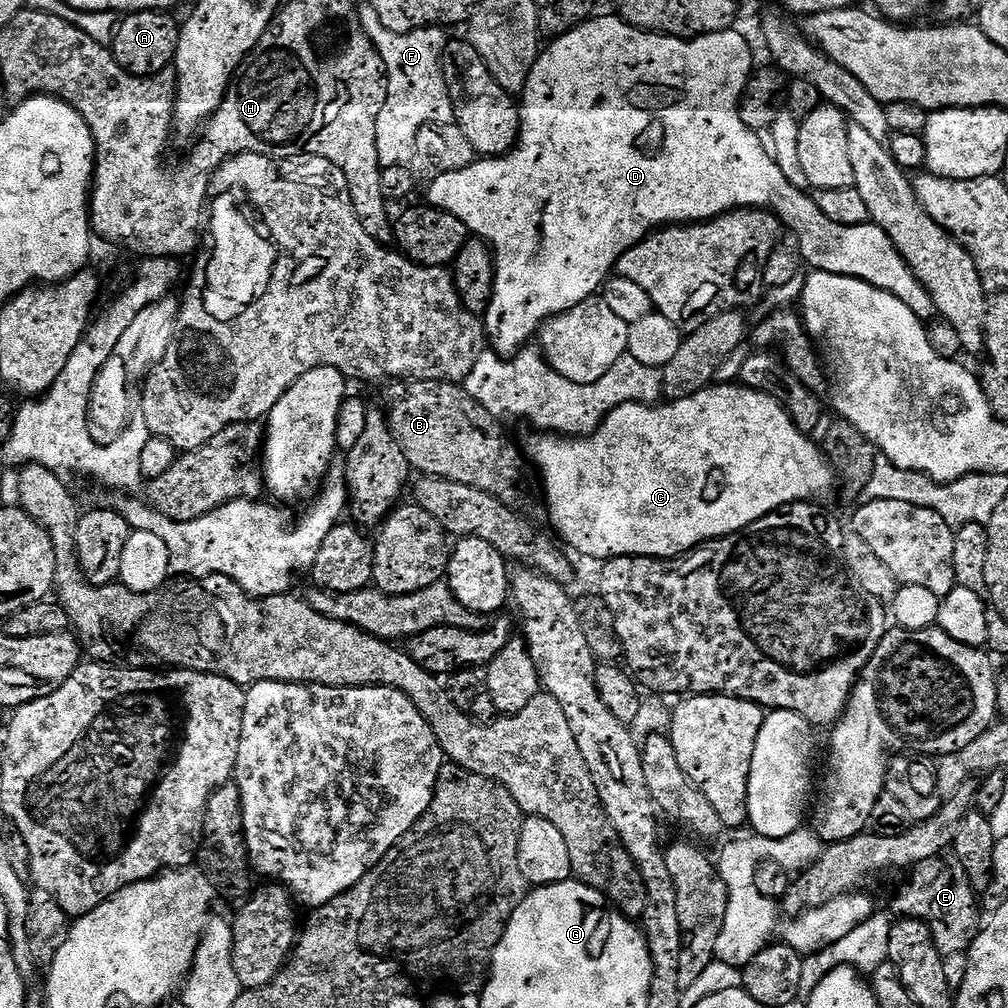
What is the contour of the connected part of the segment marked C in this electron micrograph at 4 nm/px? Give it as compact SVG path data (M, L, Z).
M713 383L711 386L703 388L698 394L690 394L681 400L661 403L659 406L651 404L623 404L618 406L603 422L597 426L596 431L591 436L581 436L579 438L565 438L555 434L544 434L532 444L532 460L536 463L536 468L540 471L540 480L544 483L544 496L548 499L548 520L552 523L552 528L573 548L576 552L581 552L584 556L589 556L592 560L600 560L599 562L607 562L613 560L616 556L657 556L660 560L669 558L679 558L709 542L715 542L723 537L732 536L736 532L740 532L743 528L750 527L754 522L758 522L763 516L769 516L771 512L779 512L788 507L790 504L799 504L801 502L811 501L812 496L820 496L823 492L828 492L832 488L832 476L834 478L834 469L826 459L823 451L812 441L811 435L805 434L802 430L798 430L798 426L794 426L794 422L790 418L790 414L780 405L772 396L767 396L756 390L741 386L739 383L720 384Z

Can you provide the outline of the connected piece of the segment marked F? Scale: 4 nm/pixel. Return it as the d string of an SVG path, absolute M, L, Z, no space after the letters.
M361 3L358 8L360 27L368 35L370 42L376 47L384 63L384 72L388 76L388 93L386 102L382 106L382 114L378 114L376 137L378 138L378 162L381 169L392 166L411 165L414 158L414 138L418 138L418 130L427 124L451 124L456 119L452 99L440 69L440 53L444 51L446 43L445 29L437 26L434 28L419 28L413 32L391 32L382 26L376 11L367 4Z

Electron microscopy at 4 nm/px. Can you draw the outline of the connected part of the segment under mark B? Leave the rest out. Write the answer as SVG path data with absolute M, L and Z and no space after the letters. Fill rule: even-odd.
M394 380L385 383L383 388L384 404L382 403L382 411L388 417L390 430L398 442L398 446L402 446L402 454L406 454L406 462L413 473L420 476L433 476L450 482L458 482L462 486L474 486L478 490L482 490L486 494L501 500L504 504L515 505L515 500L520 496L520 454L515 446L508 441L508 436L504 433L505 425L501 423L497 416L490 414L490 410L486 410L486 406L474 402L474 398L470 398L470 394L466 394L466 390L460 384L447 384L437 380Z

